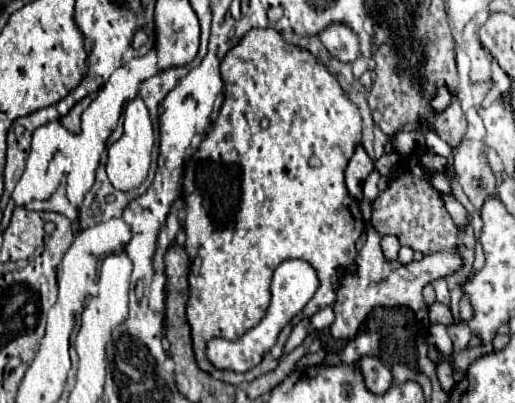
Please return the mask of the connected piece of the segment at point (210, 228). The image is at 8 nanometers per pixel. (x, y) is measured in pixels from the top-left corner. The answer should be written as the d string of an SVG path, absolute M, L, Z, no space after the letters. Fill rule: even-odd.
M251 29L223 59L221 77L225 83L223 107L211 127L211 133L201 141L189 163L185 163L181 177L181 195L187 213L185 251L191 261L201 259L197 273L189 275L191 293L187 303L187 321L191 325L197 365L215 379L241 385L271 373L283 355L283 347L293 325L331 305L335 301L341 273L355 271L355 243L365 225L359 203L351 199L345 189L343 175L355 147L361 143L361 115L357 105L343 93L337 79L321 63L309 51L301 51L285 43L275 29ZM263 119L269 121L267 129L261 129ZM311 157L319 159L317 167L309 165ZM287 259L303 259L317 269L317 295L313 295L305 309L293 317L293 325L283 329L277 345L271 349L269 357L257 365L257 369L241 375L227 375L225 371L215 369L205 357L207 341L213 337L237 341L265 317L271 299L271 275L275 267Z

